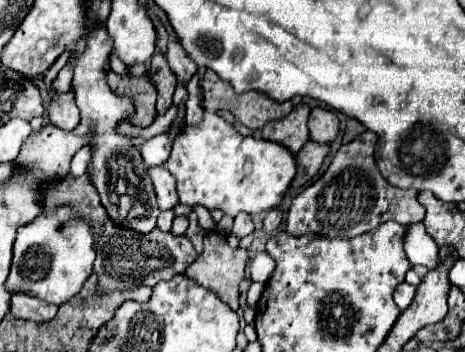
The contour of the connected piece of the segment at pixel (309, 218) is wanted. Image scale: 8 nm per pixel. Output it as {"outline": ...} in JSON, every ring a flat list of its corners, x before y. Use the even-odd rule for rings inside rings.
{"outline":[[366,130,364,138,356,138,338,150,328,170,292,200,286,218,288,234,304,236,312,232,326,238,354,238,378,228,388,220,394,220,402,226,424,220,426,210,416,200,418,192,394,188,380,176,374,162,376,142,376,134]]}

